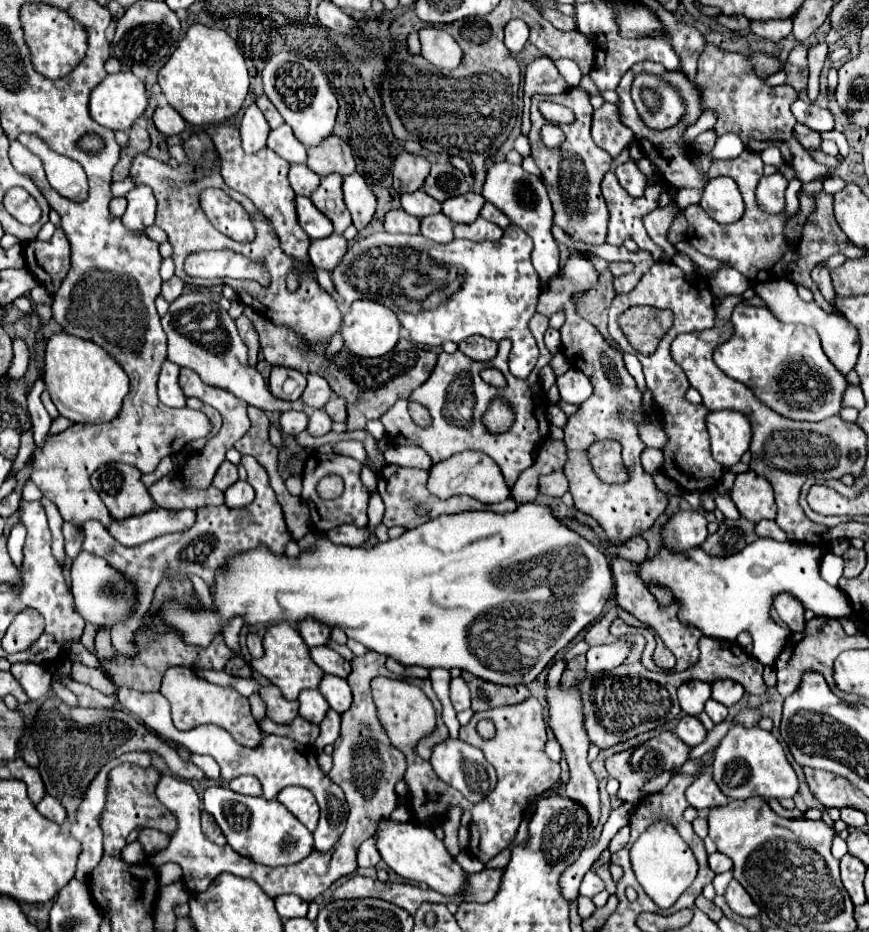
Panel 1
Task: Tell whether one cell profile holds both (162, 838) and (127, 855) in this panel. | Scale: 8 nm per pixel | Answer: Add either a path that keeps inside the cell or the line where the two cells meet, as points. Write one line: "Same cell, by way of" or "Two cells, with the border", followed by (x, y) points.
Two cells, with the border (138, 839), (138, 841), (142, 844), (142, 847), (144, 848), (146, 855), (149, 857)

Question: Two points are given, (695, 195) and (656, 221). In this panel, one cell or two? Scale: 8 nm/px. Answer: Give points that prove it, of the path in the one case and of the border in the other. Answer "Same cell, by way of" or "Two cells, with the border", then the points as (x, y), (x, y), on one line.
Two cells, with the border (679, 190), (677, 192), (676, 202), (678, 203), (678, 206), (681, 208), (682, 212)

